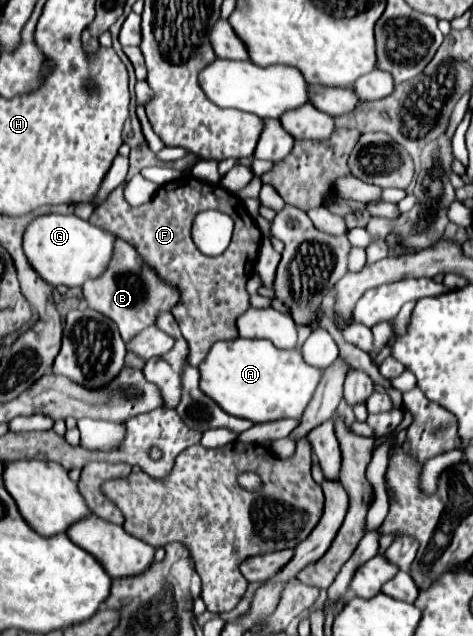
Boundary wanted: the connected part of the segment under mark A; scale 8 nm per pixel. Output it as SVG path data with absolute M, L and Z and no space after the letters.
M248 338L216 342L198 370L200 390L204 390L208 398L216 400L224 412L252 422L270 422L280 418L300 420L322 378L322 370L306 364L298 350L280 350L268 340Z

